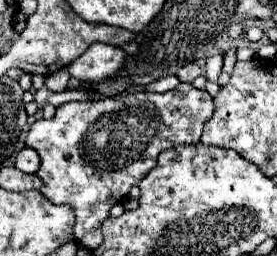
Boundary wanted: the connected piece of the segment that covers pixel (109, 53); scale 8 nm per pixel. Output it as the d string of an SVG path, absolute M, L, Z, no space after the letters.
M105 43L91 45L79 59L75 59L67 69L79 81L99 83L103 79L111 79L121 71L127 61L127 53L119 47L111 47Z

